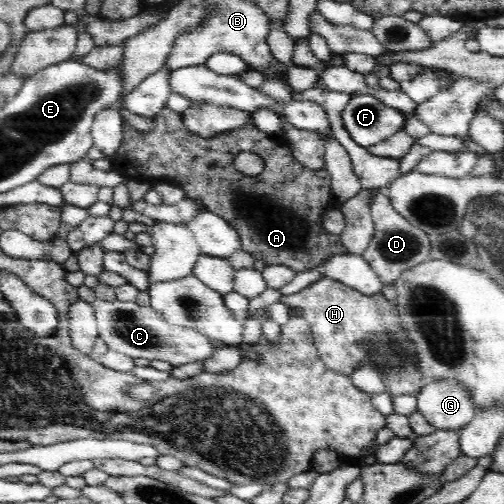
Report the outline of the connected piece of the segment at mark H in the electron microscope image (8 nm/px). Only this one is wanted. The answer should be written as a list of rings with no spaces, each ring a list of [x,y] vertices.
[[[324,277],[296,294],[282,295],[279,301],[301,308],[326,368],[351,376],[358,366],[365,364],[380,373],[388,388],[396,386],[396,394],[392,396],[418,392],[422,373],[416,363],[416,347],[403,328],[395,300],[387,300],[381,292],[364,295],[342,282]]]

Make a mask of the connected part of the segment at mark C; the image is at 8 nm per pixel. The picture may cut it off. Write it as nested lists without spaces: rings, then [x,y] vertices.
[[[96,299],[92,302],[99,337],[107,344],[109,350],[125,354],[130,358],[146,360],[165,360],[174,366],[206,360],[216,349],[208,337],[192,328],[183,328],[164,321],[160,311],[151,306],[140,306],[136,301],[105,301]]]

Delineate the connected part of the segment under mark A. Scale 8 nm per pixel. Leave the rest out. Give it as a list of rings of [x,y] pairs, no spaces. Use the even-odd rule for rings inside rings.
[[[168,107],[162,108],[158,114],[151,117],[153,131],[141,132],[129,123],[124,123],[122,144],[112,159],[112,169],[120,172],[128,181],[134,181],[134,174],[138,178],[152,176],[152,178],[166,178],[180,180],[176,185],[185,191],[185,196],[200,200],[205,209],[224,218],[228,224],[240,234],[241,249],[250,252],[252,257],[266,262],[266,266],[286,266],[297,274],[308,272],[314,266],[326,262],[336,254],[346,254],[346,248],[336,234],[324,231],[324,214],[330,207],[338,206],[338,200],[332,193],[332,179],[325,168],[312,170],[295,160],[289,143],[280,141],[252,122],[234,128],[234,130],[220,132],[211,137],[202,137],[190,132],[183,123],[182,114]],[[241,152],[258,154],[264,161],[264,168],[256,176],[246,176],[234,168],[234,158]],[[272,198],[278,202],[244,202],[244,200],[260,200]]]

